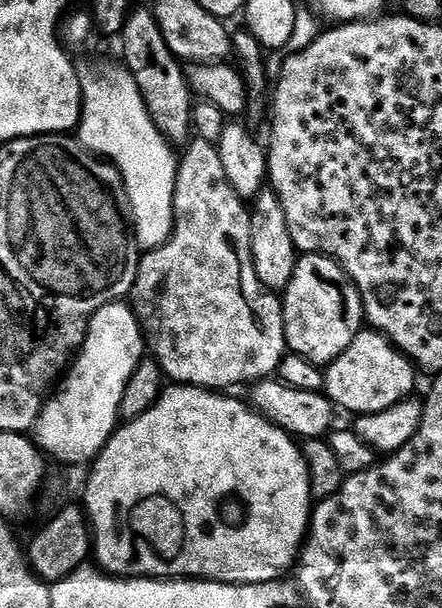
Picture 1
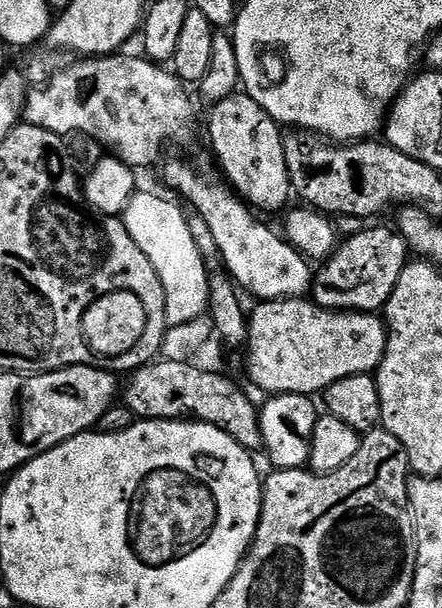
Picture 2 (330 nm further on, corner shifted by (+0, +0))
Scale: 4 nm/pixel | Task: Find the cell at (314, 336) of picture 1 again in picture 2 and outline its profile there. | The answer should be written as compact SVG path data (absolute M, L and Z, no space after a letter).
M365 227L363 232L347 237L321 267L324 269L315 273L315 303L334 312L379 313L394 294L404 265L409 260L410 249L399 231Z

